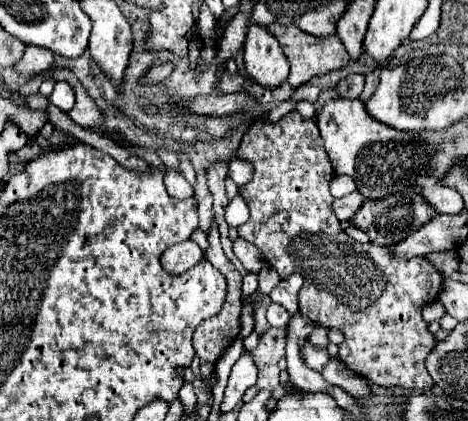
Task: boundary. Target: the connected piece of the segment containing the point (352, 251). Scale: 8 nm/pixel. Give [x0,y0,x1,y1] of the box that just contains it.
[237,111,443,389]

